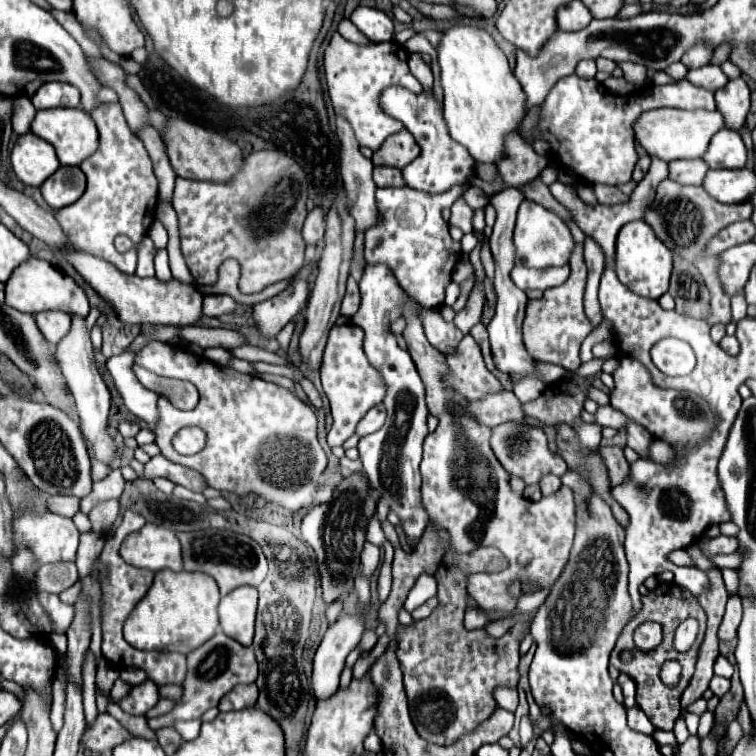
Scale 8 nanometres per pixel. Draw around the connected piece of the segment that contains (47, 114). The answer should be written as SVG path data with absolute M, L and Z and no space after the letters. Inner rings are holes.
M49 108L39 110L31 122L31 132L53 144L61 166L79 166L97 150L97 128L93 118L81 108Z

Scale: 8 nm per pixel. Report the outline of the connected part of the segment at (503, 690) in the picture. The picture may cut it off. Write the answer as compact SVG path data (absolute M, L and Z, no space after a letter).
M497 686L493 690L493 696L497 700L497 704L509 712L515 712L517 704L519 704L519 698L517 698L517 688L513 686Z

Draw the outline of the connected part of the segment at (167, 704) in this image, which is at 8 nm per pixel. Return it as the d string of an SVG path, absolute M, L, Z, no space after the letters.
M161 698L161 702L159 702L153 710L149 710L149 716L147 716L147 718L155 718L155 716L169 714L173 708L175 708L175 700L171 700L171 698Z

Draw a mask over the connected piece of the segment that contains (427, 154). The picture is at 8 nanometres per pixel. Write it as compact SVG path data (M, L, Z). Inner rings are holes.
M389 86L381 92L381 110L387 116L403 122L403 126L413 134L413 138L417 140L421 148L421 154L409 166L401 170L403 180L409 188L415 188L427 194L441 194L449 190L455 182L469 182L469 178L473 176L475 160L469 156L465 148L461 148L457 142L449 138L447 126L443 122L443 112L439 104L435 102L433 92L413 94L403 86Z

